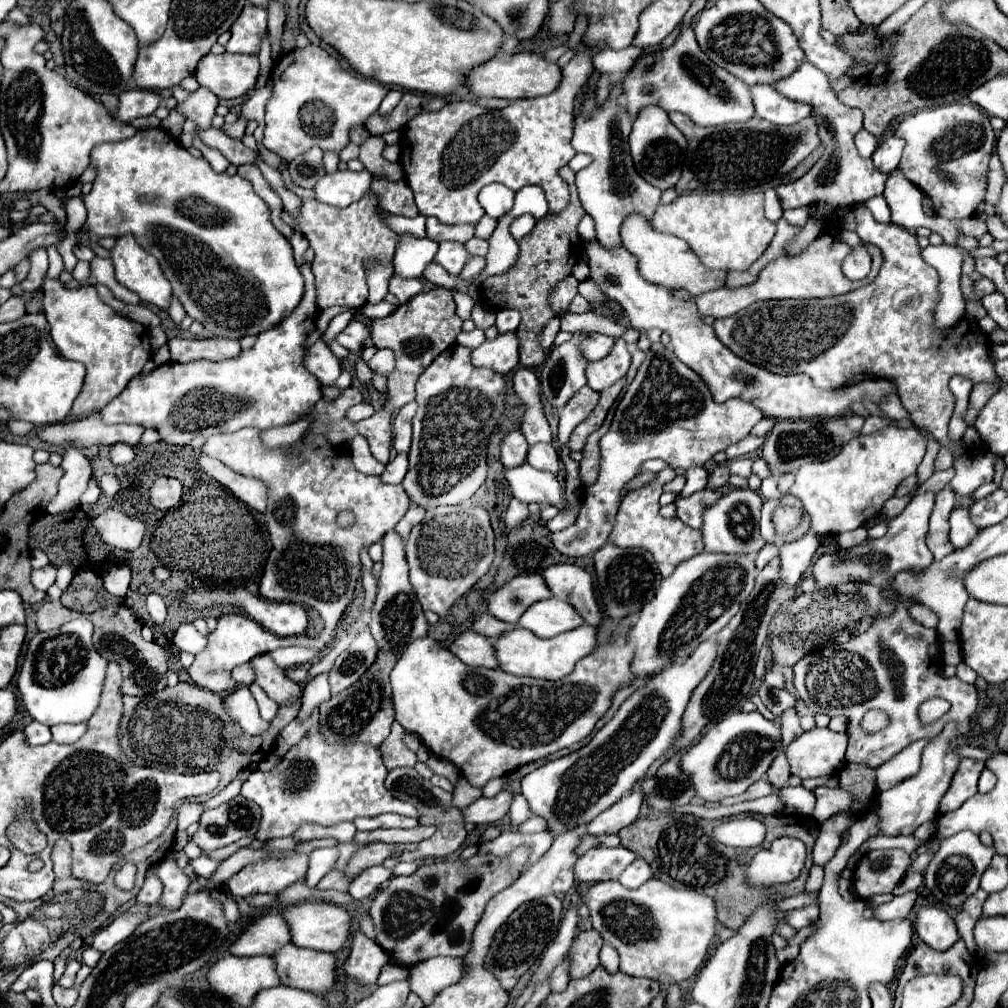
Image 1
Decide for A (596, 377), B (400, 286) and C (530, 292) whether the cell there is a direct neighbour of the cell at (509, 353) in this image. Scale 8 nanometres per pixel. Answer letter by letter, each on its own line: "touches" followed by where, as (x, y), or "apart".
A: apart
B: apart
C: touches (517, 348)

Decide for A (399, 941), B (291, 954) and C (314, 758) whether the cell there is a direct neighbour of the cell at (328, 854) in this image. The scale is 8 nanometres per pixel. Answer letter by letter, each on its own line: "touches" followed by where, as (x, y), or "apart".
A: apart
B: apart
C: apart

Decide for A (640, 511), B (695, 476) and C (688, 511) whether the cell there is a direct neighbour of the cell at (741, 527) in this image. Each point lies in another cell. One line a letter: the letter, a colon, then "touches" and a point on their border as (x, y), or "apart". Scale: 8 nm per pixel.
A: touches (703, 539)
B: apart
C: touches (709, 507)

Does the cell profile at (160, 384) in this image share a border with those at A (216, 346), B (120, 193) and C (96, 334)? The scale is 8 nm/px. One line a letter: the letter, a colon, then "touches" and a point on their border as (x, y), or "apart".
A: touches (205, 359)
B: touches (294, 308)
C: touches (120, 392)

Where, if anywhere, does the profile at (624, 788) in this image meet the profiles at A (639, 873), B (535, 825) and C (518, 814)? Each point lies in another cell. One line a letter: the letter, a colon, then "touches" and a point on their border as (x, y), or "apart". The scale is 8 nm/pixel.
A: apart
B: touches (544, 819)
C: touches (527, 803)

